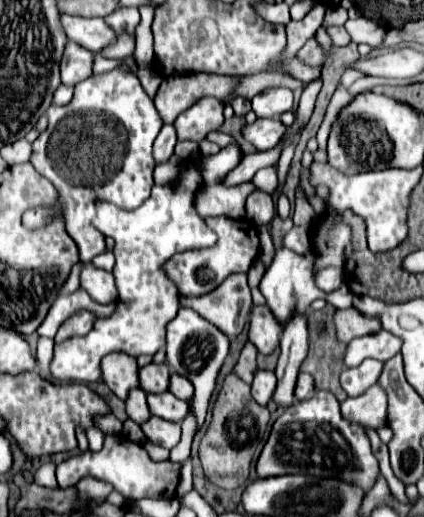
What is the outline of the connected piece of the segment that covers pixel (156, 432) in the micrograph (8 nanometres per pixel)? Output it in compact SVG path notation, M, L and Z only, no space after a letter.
M151 417L145 425L141 425L141 429L151 443L165 449L173 449L181 441L181 425L165 421L161 417Z

